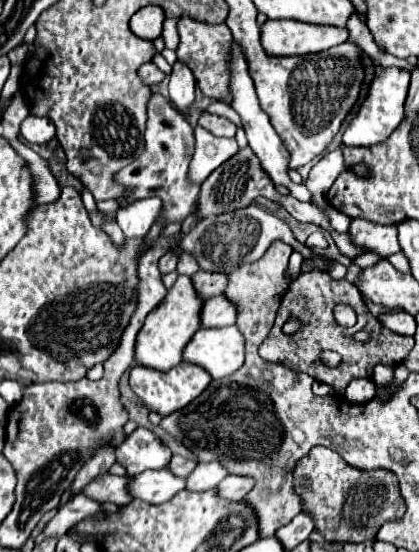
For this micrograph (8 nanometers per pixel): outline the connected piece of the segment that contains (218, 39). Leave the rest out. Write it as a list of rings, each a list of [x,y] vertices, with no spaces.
[[[189,17],[179,19],[177,23],[177,31],[179,31],[179,47],[177,47],[177,59],[183,61],[191,71],[195,81],[199,83],[201,91],[211,97],[211,99],[219,99],[225,103],[231,103],[231,95],[227,89],[227,65],[225,65],[225,57],[231,45],[233,35],[225,23],[221,25],[207,25]]]

